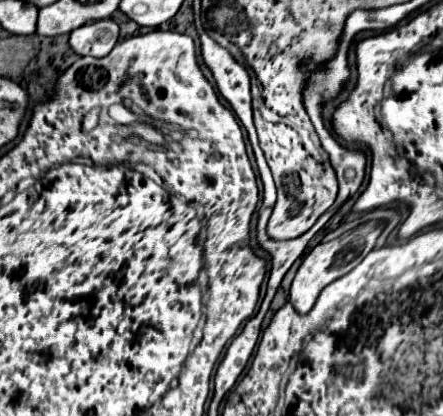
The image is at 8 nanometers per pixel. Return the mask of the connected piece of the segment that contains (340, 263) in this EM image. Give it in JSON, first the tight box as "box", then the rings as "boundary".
{"box":[289,222,383,314],"boundary":[[[367,222],[367,224],[361,224],[349,232],[345,232],[343,236],[327,242],[327,244],[317,244],[309,254],[307,258],[303,260],[303,264],[299,266],[297,274],[295,274],[295,280],[291,284],[291,290],[289,290],[289,302],[293,304],[293,308],[297,310],[297,314],[307,314],[313,304],[317,302],[317,296],[321,294],[321,290],[331,284],[333,280],[345,276],[347,272],[351,272],[357,264],[361,264],[361,260],[367,256],[367,250],[371,252],[373,246],[375,246],[375,240],[379,238],[381,234],[381,228],[383,224],[381,222]]]}

